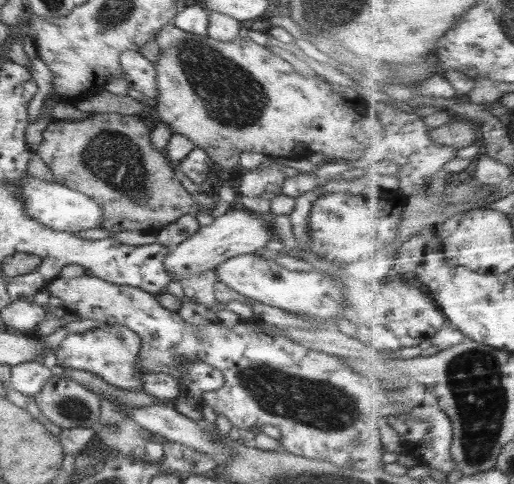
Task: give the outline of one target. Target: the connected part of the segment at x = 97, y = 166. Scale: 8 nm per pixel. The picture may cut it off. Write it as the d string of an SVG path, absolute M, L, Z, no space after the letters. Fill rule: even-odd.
M114 112L107 114L93 113L92 116L86 118L86 120L54 120L43 133L42 143L38 145L36 153L40 156L42 161L46 163L50 171L52 171L56 183L80 191L84 193L84 195L95 200L95 203L103 210L102 214L104 215L102 224L99 228L106 229L106 231L109 231L112 236L116 236L122 231L134 230L141 231L142 233L147 232L150 235L156 235L156 233L164 226L178 220L181 216L184 216L185 214L193 214L197 203L196 200L191 197L191 194L184 188L182 183L180 183L179 180L174 179L173 163L167 159L165 151L157 150L152 144L150 128L146 126L146 122L143 122L139 116L125 116L115 114Z

